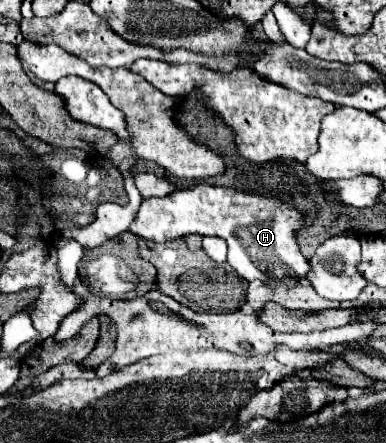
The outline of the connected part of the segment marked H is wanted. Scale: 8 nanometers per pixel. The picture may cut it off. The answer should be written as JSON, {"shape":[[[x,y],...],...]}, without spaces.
{"shape":[[[196,185],[188,191],[146,199],[128,231],[154,243],[166,243],[190,233],[222,237],[228,245],[228,263],[242,279],[258,279],[272,289],[282,289],[298,285],[310,271],[310,263],[296,243],[296,235],[302,227],[304,213],[298,207],[278,203],[278,197],[228,187]]]}

